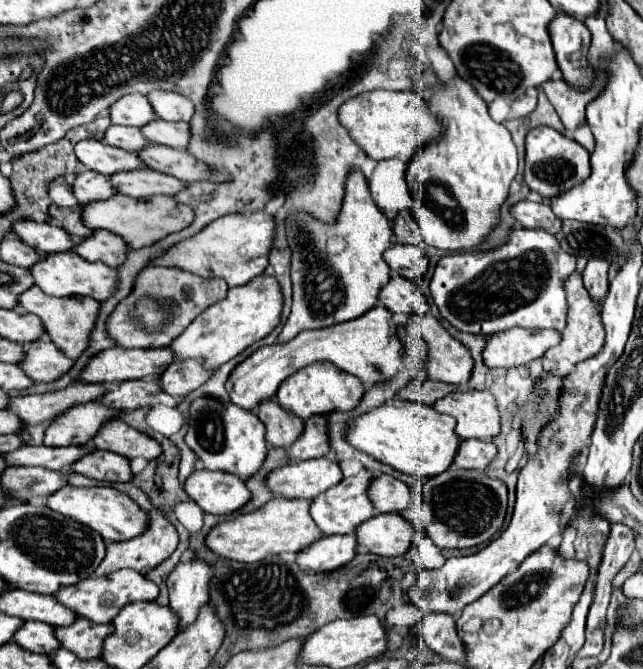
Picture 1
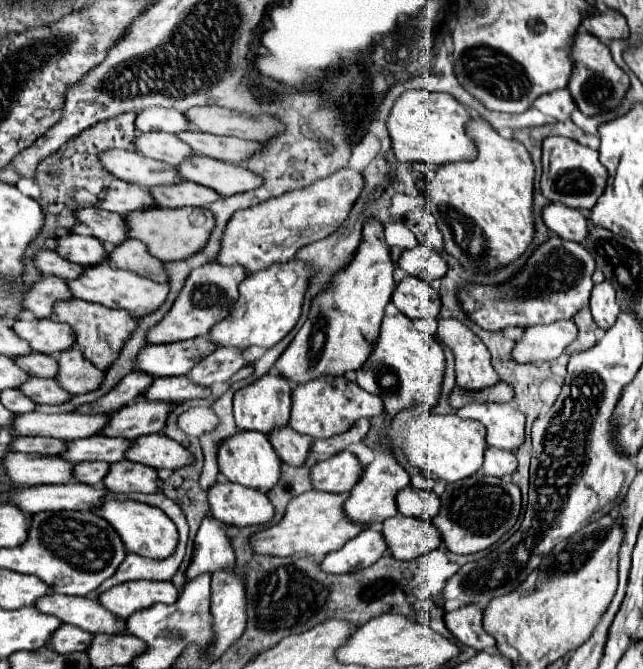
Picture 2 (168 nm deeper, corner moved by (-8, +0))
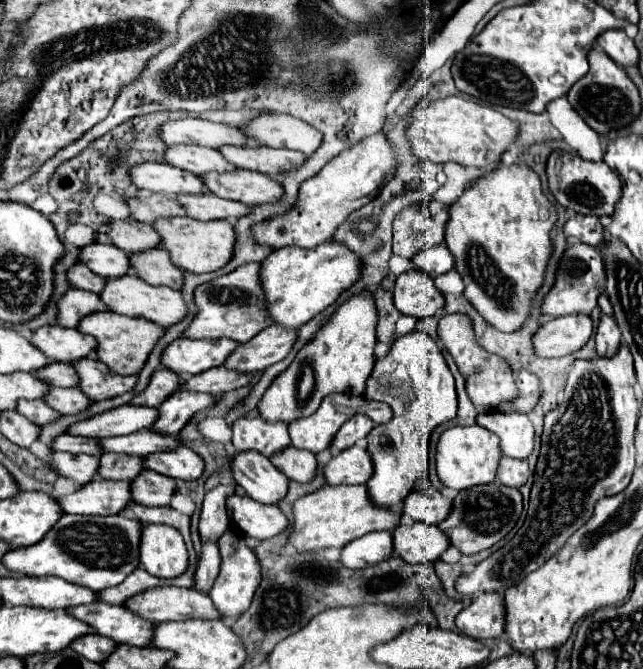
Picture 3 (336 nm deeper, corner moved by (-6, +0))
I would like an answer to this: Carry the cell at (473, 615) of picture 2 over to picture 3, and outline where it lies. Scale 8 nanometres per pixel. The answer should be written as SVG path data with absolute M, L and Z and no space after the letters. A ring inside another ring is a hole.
M482 593L470 607L462 609L456 617L456 625L462 633L474 639L500 637L506 627L506 607L500 593Z

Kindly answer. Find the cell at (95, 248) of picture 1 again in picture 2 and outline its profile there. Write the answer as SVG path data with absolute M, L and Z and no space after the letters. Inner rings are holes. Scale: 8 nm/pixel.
M126 239L120 245L116 245L110 253L108 253L108 263L126 271L132 271L136 275L154 279L158 283L166 283L166 273L162 267L162 261L152 257L148 253L148 249L144 247L144 243L140 243L138 239Z

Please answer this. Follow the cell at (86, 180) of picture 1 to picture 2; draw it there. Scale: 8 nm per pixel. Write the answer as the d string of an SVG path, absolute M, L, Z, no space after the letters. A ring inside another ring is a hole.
M112 179L110 185L106 187L104 199L98 201L100 209L108 209L120 215L126 215L128 211L136 211L136 209L148 209L152 205L154 201L144 187L126 183L122 179Z

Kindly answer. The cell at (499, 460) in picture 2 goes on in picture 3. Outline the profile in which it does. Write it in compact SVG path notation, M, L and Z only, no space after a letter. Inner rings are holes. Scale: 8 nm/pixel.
M502 457L500 469L498 469L498 481L508 487L520 489L528 481L528 463L510 459L510 457Z

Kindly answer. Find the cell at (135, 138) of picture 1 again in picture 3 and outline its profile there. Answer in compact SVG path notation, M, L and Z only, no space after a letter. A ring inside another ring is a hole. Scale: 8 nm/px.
M170 145L166 149L166 161L174 167L186 169L196 175L204 175L210 171L234 171L236 167L230 165L218 149L198 147L198 145Z

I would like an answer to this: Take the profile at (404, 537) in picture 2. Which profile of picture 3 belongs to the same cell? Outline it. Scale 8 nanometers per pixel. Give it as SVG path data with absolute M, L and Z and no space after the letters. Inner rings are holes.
M416 521L394 531L394 551L406 563L434 563L448 547L448 537L434 525Z

